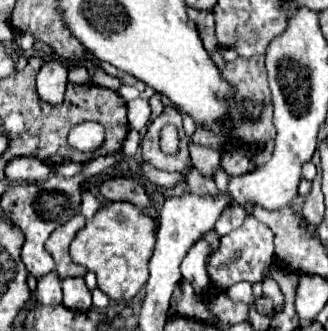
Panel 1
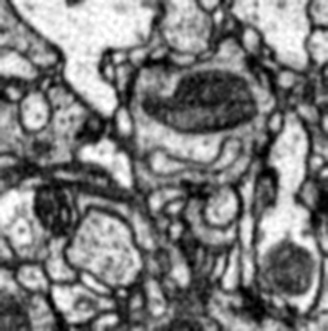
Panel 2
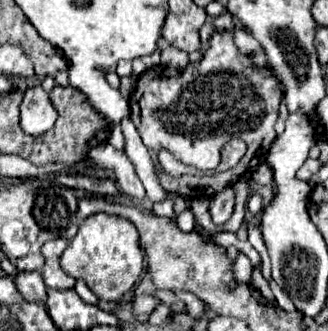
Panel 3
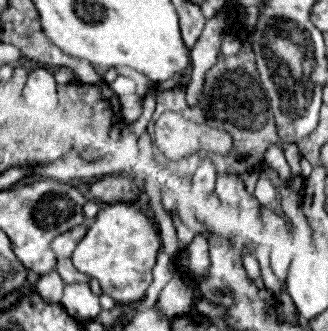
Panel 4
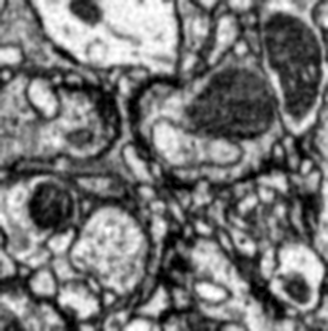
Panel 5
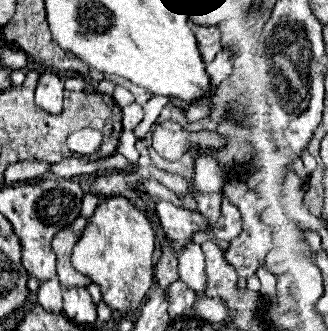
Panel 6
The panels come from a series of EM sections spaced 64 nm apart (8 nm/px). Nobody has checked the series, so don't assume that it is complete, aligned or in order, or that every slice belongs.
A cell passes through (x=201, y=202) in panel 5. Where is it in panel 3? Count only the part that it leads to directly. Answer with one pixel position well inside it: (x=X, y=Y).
(x=186, y=220)

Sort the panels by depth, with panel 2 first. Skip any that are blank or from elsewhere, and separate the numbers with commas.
2, 3, 5, 4, 6, 1

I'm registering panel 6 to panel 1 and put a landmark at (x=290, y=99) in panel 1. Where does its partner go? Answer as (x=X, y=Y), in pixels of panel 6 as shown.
(x=287, y=92)

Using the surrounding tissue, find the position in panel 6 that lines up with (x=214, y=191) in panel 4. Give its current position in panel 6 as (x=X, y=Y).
(x=215, y=200)

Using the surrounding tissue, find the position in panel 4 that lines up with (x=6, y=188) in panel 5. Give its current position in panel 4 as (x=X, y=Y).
(x=5, y=195)

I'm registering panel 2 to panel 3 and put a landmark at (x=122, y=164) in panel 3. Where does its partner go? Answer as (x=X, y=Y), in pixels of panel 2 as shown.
(x=118, y=161)

